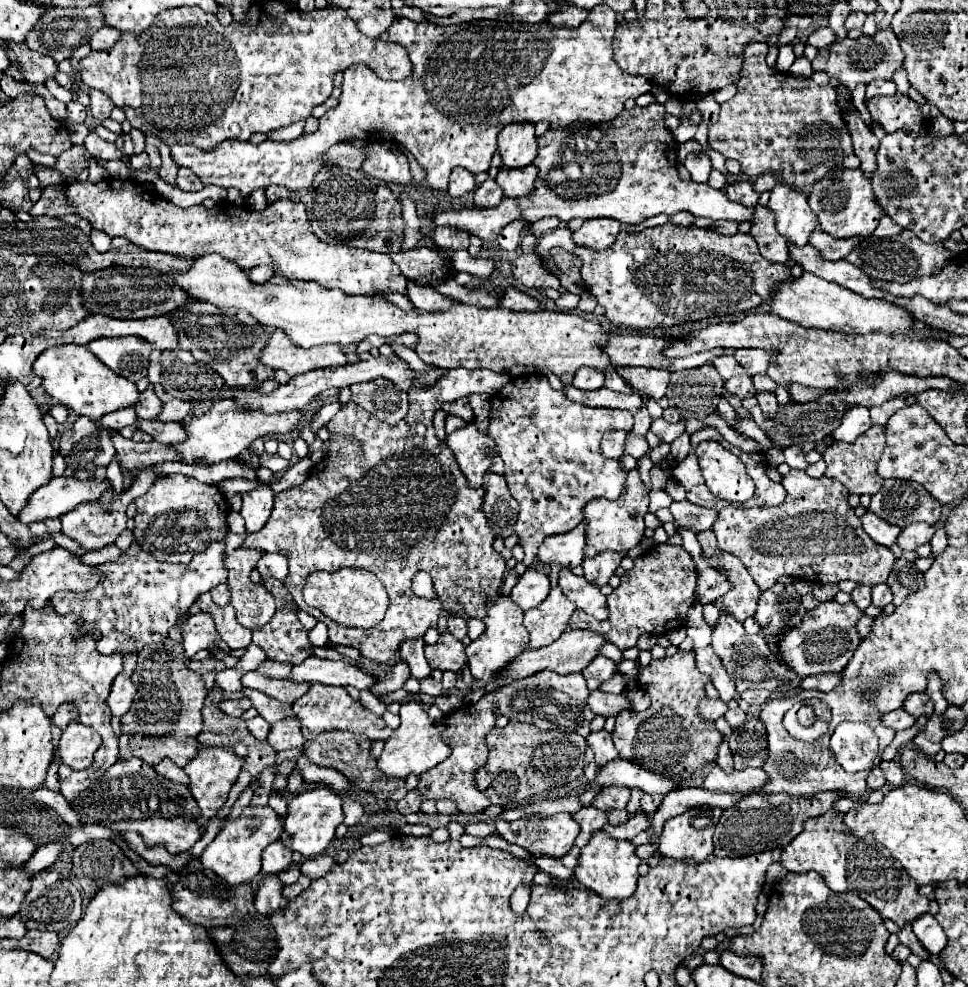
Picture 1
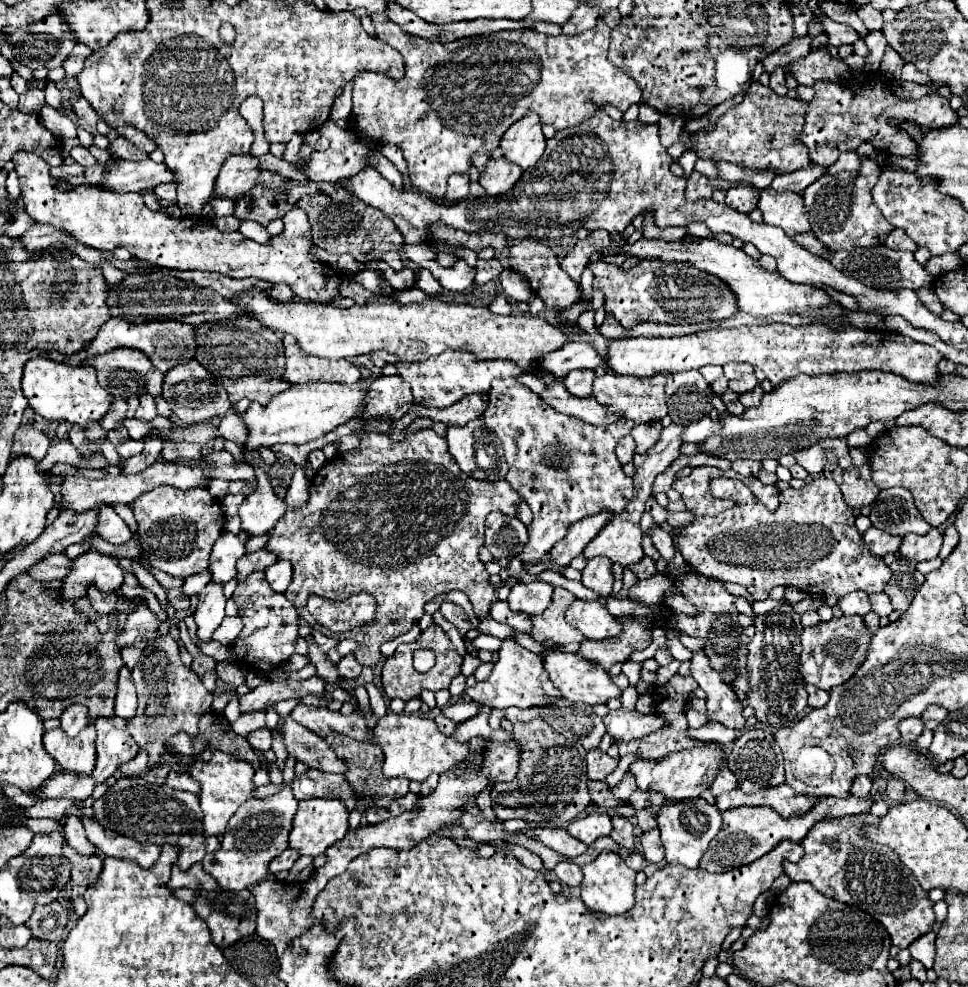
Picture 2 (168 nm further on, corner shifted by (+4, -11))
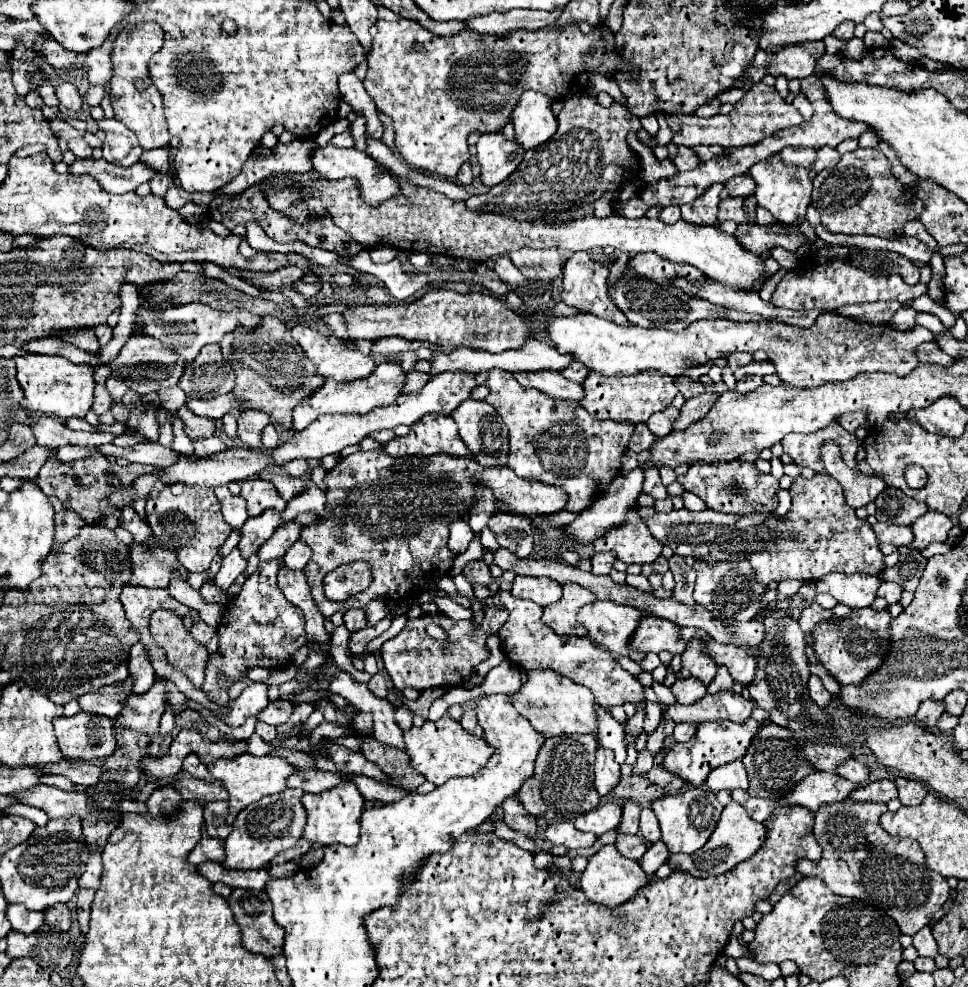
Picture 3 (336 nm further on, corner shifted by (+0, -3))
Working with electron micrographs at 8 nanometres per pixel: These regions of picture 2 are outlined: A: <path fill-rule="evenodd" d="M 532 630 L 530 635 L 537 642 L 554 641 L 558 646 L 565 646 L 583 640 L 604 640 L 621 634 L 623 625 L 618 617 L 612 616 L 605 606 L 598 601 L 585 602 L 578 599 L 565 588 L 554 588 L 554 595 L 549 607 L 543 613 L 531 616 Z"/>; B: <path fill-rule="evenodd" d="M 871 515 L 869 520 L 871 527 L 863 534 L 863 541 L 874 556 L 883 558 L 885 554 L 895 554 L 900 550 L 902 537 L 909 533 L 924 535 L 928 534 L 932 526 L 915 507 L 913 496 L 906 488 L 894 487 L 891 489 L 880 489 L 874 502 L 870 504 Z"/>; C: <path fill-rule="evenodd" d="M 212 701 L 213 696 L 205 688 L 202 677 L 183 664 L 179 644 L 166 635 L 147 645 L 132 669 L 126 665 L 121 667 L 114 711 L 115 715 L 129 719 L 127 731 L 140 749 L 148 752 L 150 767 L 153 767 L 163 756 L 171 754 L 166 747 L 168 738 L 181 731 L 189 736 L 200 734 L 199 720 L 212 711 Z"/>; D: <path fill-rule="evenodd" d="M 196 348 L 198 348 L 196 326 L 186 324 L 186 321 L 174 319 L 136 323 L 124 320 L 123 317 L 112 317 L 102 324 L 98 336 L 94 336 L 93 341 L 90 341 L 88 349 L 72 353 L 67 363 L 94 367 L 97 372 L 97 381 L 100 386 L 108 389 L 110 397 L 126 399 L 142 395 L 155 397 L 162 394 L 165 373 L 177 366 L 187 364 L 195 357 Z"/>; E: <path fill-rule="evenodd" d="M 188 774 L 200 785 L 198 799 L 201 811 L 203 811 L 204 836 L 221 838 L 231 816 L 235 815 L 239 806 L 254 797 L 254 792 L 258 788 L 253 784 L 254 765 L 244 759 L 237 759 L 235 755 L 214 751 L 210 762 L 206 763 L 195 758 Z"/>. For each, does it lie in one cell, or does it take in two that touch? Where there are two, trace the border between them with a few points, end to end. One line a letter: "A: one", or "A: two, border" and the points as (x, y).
A: two, border (578, 599), (566, 609), (565, 619), (586, 638)
B: two, border (872, 526), (887, 531), (901, 537)
C: two, border (132, 669), (130, 673), (137, 697), (137, 706), (134, 715), (129, 719)
D: two, border (83, 363), (91, 354), (126, 346), (142, 351), (151, 363), (164, 373)
E: one

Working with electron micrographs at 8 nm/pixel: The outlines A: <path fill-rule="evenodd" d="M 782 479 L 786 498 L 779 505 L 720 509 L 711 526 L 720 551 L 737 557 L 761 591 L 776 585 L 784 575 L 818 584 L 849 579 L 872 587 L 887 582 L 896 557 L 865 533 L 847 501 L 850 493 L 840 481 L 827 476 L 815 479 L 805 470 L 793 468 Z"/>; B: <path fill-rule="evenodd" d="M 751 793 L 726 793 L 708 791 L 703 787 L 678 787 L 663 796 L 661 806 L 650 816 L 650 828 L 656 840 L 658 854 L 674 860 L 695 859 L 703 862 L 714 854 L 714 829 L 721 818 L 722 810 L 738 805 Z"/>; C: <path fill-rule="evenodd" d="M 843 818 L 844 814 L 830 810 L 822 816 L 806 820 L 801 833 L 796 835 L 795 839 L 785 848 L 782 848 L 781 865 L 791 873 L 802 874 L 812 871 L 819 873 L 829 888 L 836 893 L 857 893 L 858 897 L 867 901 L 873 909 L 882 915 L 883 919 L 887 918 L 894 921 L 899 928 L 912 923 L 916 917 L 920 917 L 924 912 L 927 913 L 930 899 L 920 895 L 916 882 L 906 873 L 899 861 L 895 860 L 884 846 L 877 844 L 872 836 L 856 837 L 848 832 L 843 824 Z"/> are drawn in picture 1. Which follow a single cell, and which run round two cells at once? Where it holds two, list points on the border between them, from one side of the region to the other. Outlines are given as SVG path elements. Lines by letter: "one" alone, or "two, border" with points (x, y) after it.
A: one
B: two, border (721, 810), (707, 805), (688, 808), (671, 817), (662, 826), (656, 839)
C: one

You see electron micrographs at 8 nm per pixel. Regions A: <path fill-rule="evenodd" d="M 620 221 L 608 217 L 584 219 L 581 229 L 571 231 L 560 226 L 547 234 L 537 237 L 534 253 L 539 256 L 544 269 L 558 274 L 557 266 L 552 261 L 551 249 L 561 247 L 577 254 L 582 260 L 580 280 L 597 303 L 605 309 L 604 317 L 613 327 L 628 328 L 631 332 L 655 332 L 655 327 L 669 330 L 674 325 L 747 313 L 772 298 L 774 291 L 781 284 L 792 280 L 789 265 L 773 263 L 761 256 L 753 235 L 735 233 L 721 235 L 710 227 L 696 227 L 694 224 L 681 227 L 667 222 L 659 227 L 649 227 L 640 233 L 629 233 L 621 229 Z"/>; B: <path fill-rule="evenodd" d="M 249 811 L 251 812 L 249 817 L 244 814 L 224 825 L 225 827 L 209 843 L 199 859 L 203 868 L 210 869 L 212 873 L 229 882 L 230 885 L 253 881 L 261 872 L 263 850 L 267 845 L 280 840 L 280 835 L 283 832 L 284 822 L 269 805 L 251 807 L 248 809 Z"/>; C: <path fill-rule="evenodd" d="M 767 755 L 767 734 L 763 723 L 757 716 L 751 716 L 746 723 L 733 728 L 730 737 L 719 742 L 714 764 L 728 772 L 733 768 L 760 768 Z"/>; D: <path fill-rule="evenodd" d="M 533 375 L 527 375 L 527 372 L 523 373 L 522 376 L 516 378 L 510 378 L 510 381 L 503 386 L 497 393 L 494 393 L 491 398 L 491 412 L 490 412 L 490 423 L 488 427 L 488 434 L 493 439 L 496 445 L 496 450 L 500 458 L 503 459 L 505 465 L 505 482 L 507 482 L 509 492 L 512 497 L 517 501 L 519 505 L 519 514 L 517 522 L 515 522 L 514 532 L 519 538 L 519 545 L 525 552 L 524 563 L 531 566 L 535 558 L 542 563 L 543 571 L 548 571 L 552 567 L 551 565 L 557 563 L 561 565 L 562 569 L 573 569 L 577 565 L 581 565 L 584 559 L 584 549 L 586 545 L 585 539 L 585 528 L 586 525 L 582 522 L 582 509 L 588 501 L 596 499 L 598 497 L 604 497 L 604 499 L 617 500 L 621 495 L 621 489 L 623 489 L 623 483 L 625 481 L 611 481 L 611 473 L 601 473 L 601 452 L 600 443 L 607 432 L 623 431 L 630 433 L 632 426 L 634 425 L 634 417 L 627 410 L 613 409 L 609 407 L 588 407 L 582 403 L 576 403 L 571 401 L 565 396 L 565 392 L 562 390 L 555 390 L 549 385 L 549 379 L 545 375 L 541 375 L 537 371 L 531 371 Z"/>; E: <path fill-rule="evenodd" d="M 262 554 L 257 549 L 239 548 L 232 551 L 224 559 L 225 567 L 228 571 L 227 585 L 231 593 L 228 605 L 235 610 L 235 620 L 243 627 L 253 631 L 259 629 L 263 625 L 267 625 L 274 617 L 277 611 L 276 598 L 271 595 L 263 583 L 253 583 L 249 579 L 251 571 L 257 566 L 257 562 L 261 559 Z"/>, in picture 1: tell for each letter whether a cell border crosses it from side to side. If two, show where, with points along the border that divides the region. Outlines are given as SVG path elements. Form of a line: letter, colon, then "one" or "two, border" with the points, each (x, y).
A: two, border (622, 230), (611, 244), (602, 249), (579, 245), (573, 239), (572, 234), (574, 232)
B: one
C: two, border (725, 739), (731, 753), (734, 767)
D: two, border (581, 523), (565, 532), (548, 536), (538, 547), (537, 556)
E: one

